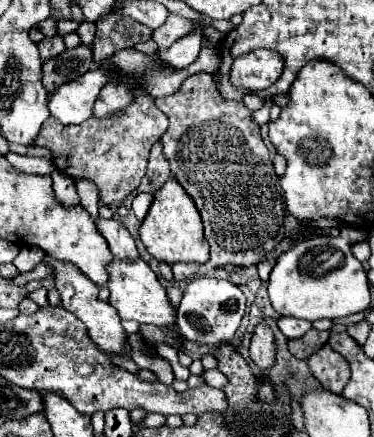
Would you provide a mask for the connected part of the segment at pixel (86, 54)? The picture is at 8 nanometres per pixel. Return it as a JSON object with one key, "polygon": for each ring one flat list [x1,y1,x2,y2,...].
{"polygon":[[80,45,76,49,66,49,64,53,46,59,42,65,42,83,48,93,52,93,58,85,72,81,92,67,92,47]]}

